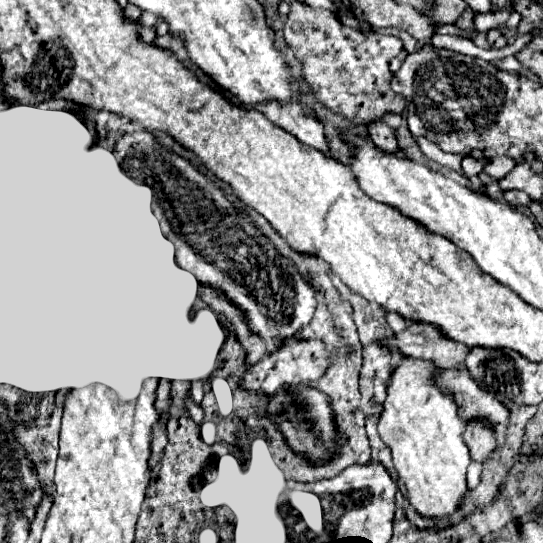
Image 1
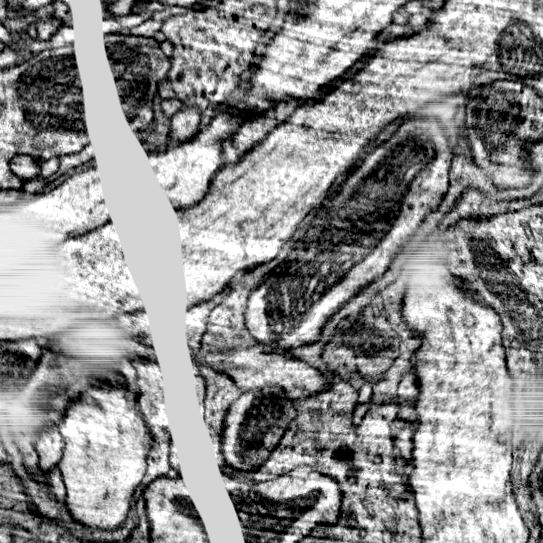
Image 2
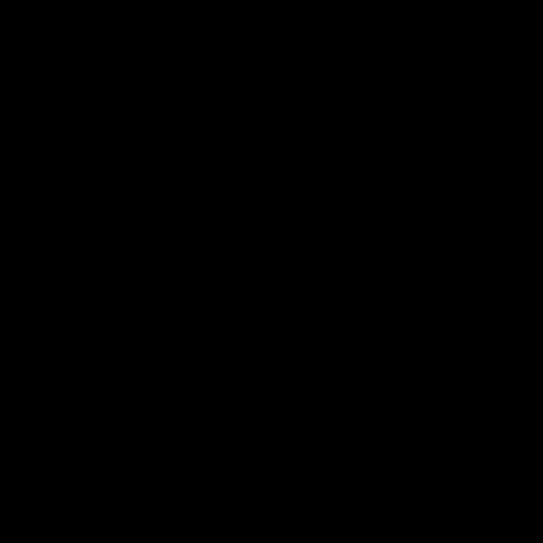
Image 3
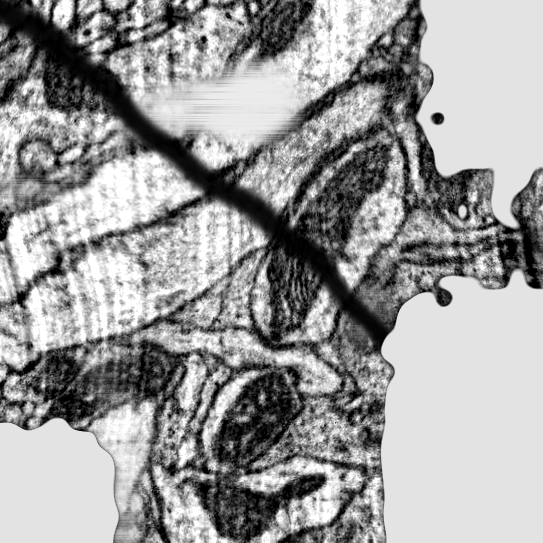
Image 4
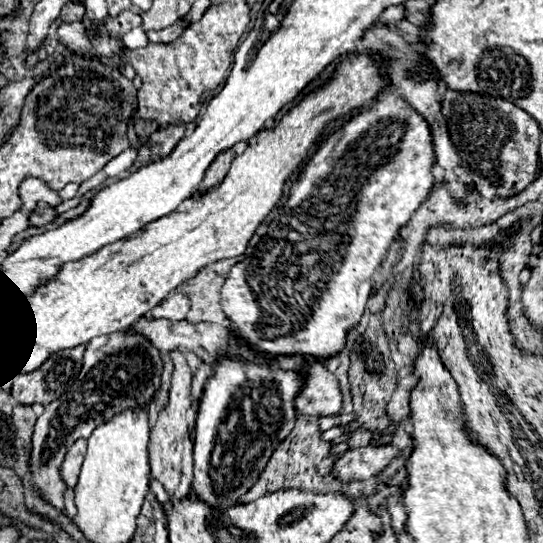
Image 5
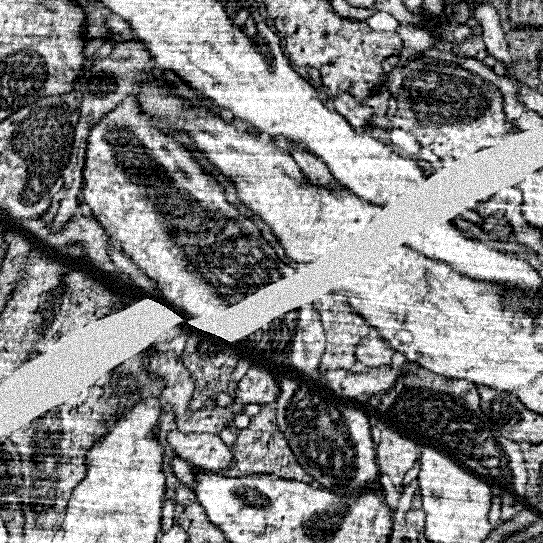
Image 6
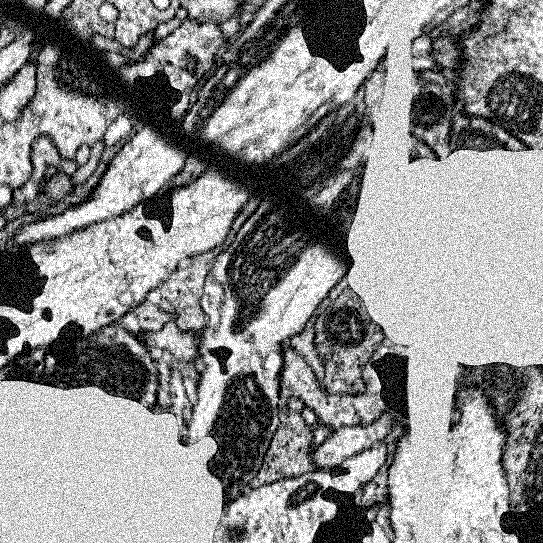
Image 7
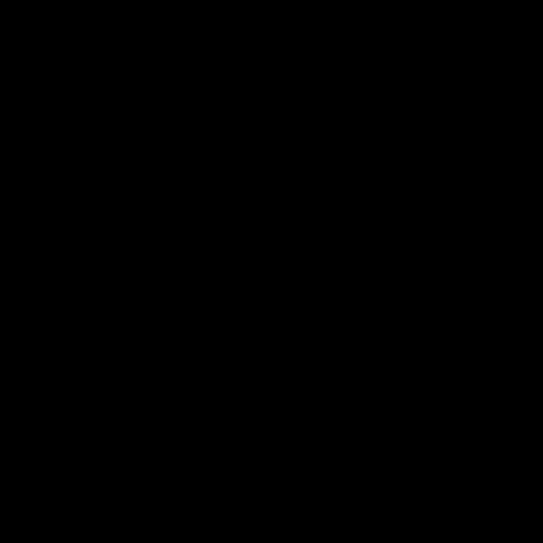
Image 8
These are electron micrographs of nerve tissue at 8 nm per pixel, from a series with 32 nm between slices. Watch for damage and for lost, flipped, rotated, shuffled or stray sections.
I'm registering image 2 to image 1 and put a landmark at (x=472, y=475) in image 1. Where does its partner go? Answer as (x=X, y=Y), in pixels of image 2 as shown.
(x=59, y=478)

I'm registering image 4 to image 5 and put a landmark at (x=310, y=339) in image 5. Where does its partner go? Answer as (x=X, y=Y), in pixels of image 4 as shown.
(x=305, y=332)

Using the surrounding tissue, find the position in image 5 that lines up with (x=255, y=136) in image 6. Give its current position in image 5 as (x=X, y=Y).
(x=260, y=140)

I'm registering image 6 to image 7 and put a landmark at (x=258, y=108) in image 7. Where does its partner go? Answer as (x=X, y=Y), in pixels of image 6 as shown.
(x=227, y=61)

